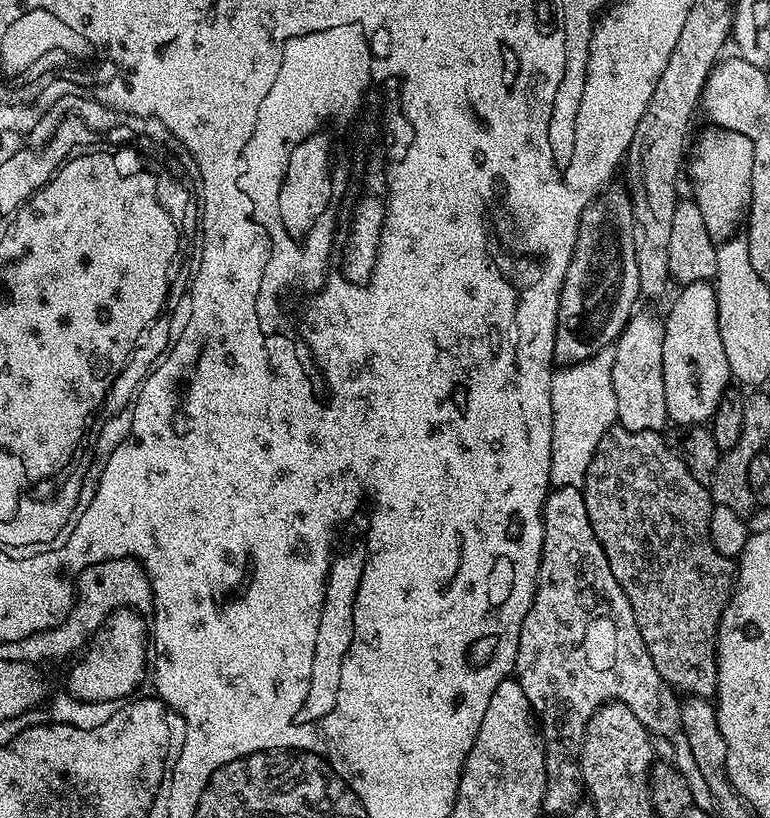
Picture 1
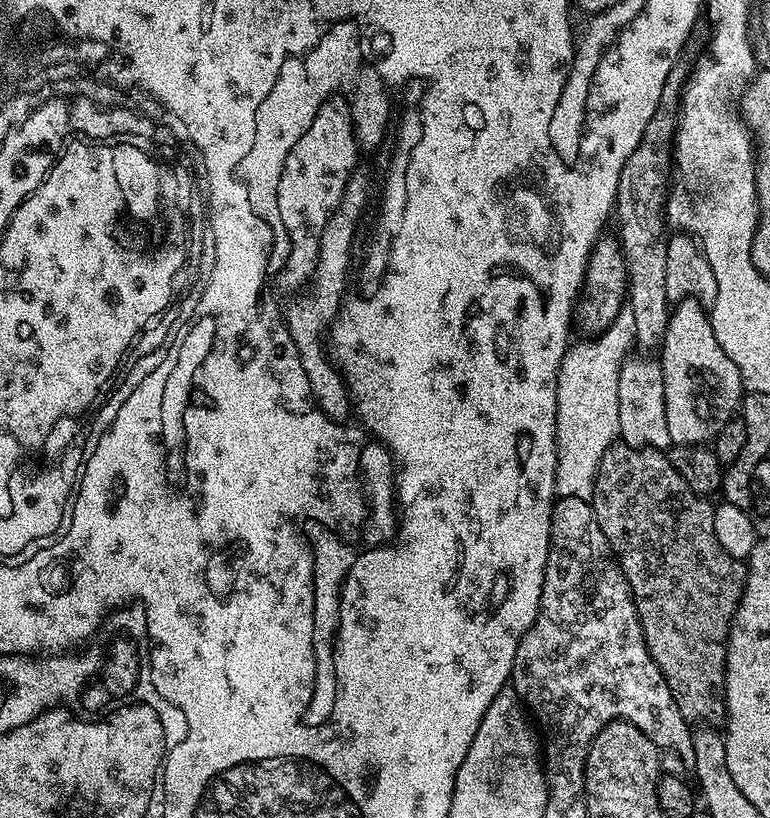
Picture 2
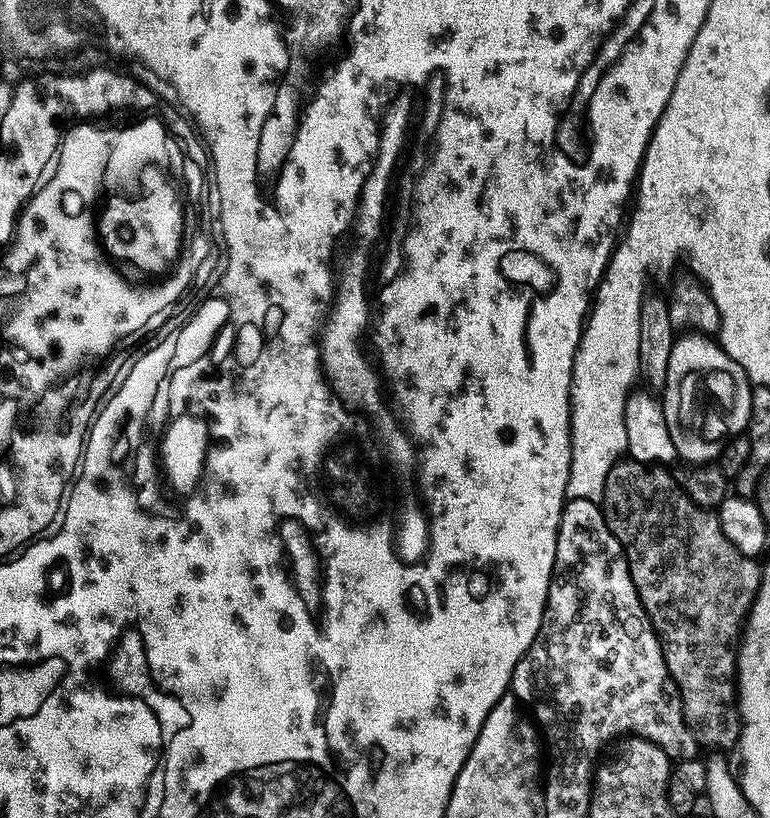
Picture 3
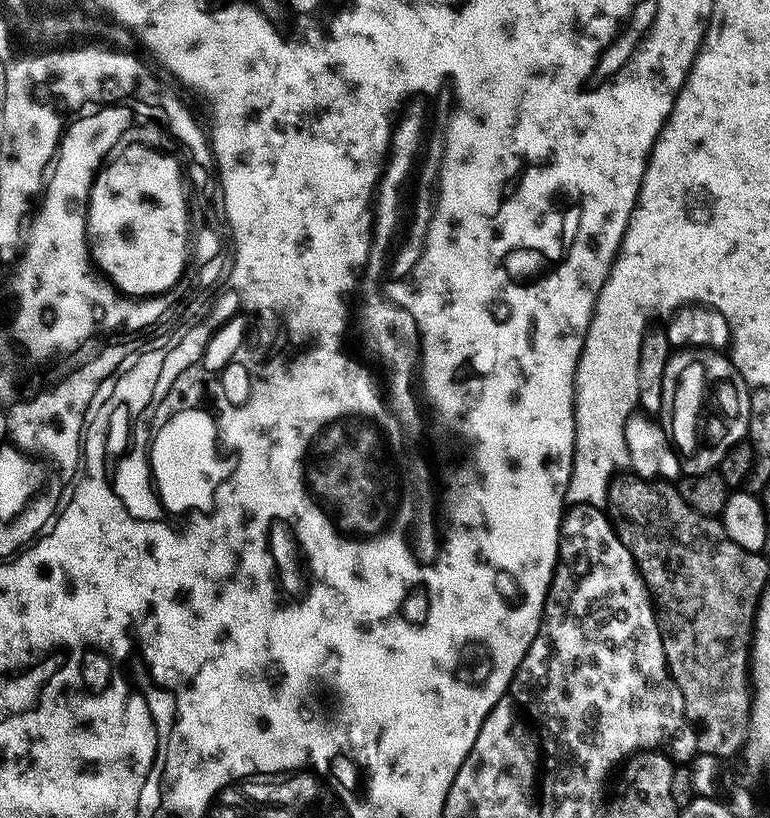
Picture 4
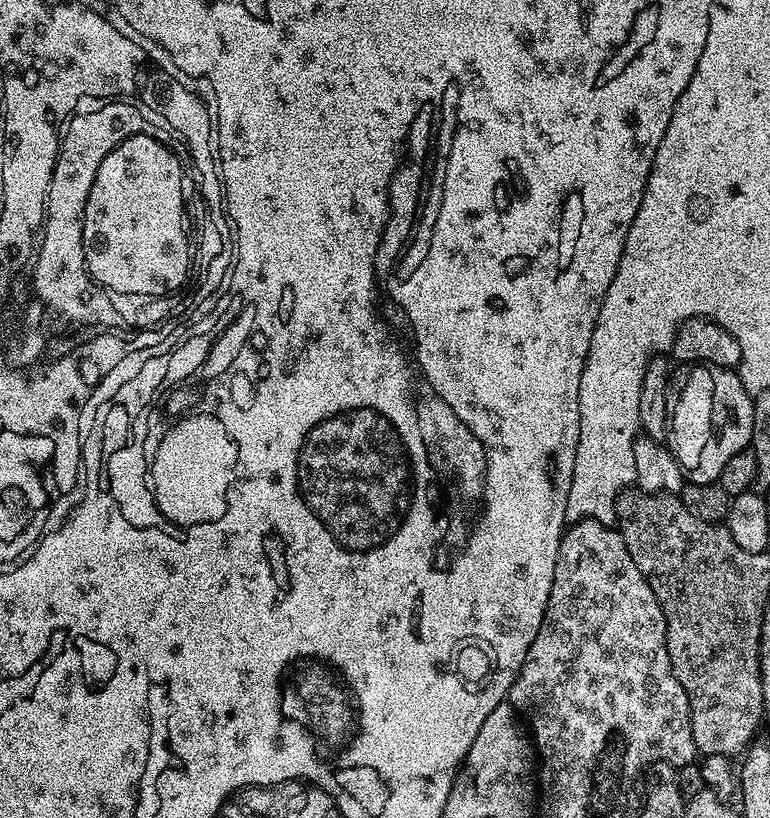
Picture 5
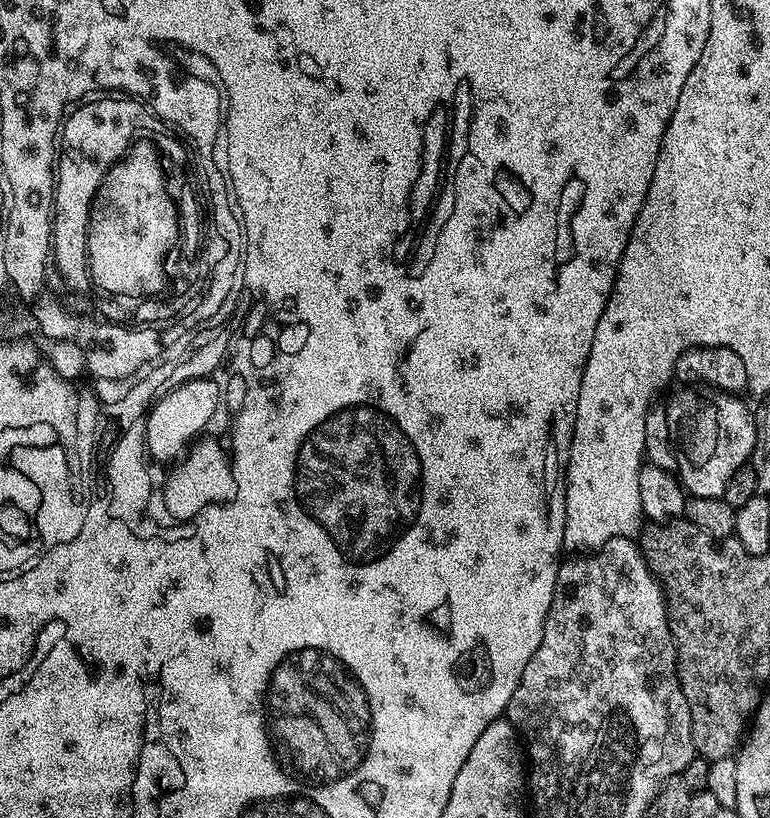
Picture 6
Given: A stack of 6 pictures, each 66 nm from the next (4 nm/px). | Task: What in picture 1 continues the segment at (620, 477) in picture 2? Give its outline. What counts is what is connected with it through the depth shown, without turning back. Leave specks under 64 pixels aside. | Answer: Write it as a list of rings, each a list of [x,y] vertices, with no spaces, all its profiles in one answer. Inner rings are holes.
[[[614,426],[606,434],[602,434],[602,442],[598,442],[598,450],[594,450],[594,458],[590,458],[590,466],[586,470],[586,478],[582,485],[586,510],[590,514],[590,526],[594,526],[594,534],[610,562],[610,570],[614,570],[614,578],[622,586],[622,590],[628,595],[628,601],[632,603],[634,618],[638,622],[638,630],[642,634],[642,642],[662,678],[668,687],[685,697],[698,696],[702,700],[711,701],[716,694],[718,682],[718,666],[716,665],[716,636],[720,633],[720,619],[726,610],[728,600],[732,596],[732,589],[736,587],[737,565],[733,557],[724,556],[714,546],[710,538],[710,518],[714,501],[711,491],[705,485],[690,474],[686,462],[680,457],[671,443],[663,440],[659,431],[635,432],[621,426]]]

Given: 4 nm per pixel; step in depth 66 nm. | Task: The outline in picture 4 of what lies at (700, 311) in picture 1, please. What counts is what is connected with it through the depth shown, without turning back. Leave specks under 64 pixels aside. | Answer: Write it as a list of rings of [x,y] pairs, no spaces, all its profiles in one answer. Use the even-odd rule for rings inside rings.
[[[712,350],[701,351],[697,360],[692,360],[680,372],[680,381],[676,384],[676,393],[671,393],[670,408],[672,404],[672,428],[670,426],[670,440],[683,457],[683,471],[689,477],[701,476],[703,472],[711,472],[722,462],[726,450],[741,443],[748,435],[750,414],[750,386],[742,378],[727,355],[717,354]]]

